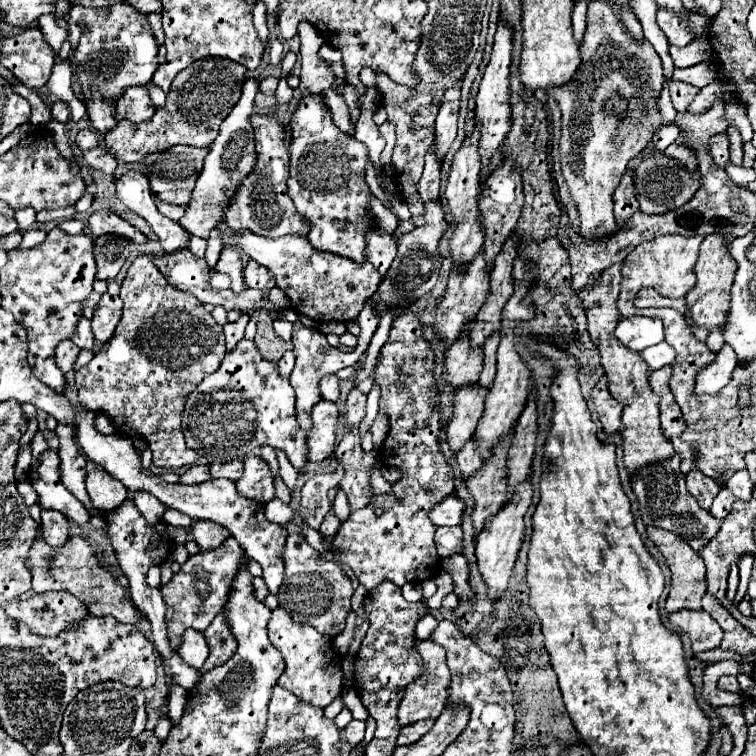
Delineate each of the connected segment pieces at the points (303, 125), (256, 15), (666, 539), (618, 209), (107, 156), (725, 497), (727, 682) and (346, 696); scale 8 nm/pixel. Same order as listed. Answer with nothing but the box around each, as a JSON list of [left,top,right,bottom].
[[289,94,375,262],[252,1,269,46],[647,526,707,614],[613,168,637,228],[83,146,117,174],[709,488,735,520],[717,676,743,694],[343,688,369,718]]

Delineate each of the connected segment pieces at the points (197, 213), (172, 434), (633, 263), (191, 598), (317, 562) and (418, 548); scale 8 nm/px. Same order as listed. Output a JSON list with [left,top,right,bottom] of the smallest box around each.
[[179,78,259,238],[75,254,225,468],[617,234,701,318],[161,536,245,648],[277,532,353,636],[333,314,453,590]]

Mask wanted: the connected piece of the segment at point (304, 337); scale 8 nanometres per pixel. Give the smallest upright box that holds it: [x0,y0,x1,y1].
[289,308,379,430]

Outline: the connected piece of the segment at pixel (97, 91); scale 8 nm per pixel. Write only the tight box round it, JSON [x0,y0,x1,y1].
[69,2,159,134]

